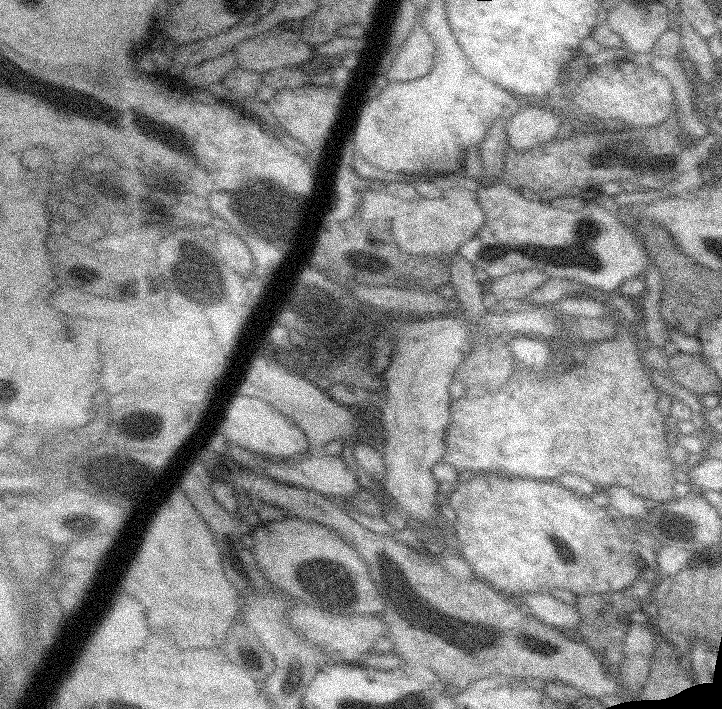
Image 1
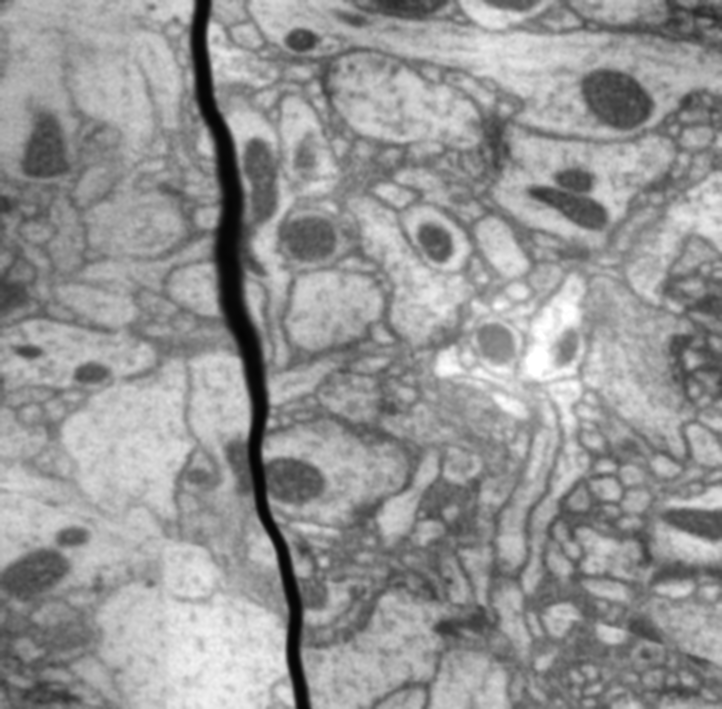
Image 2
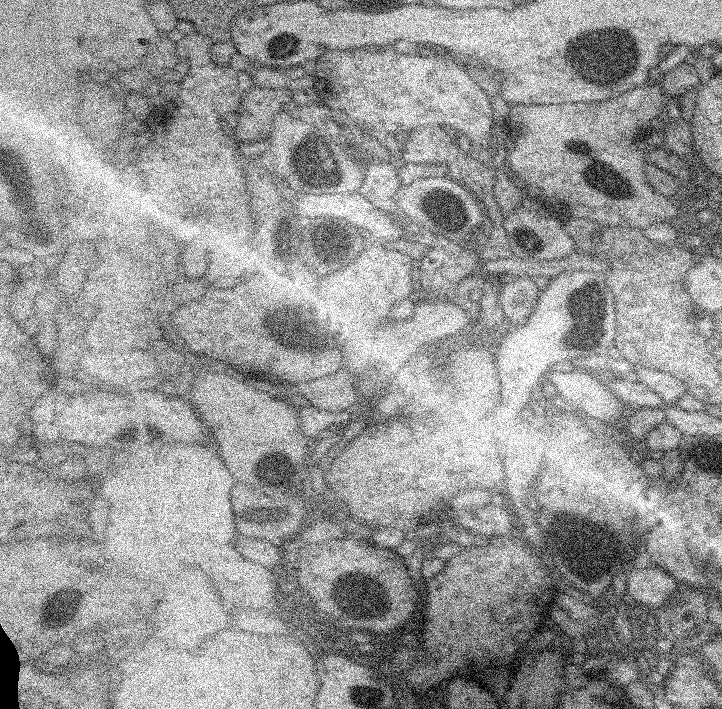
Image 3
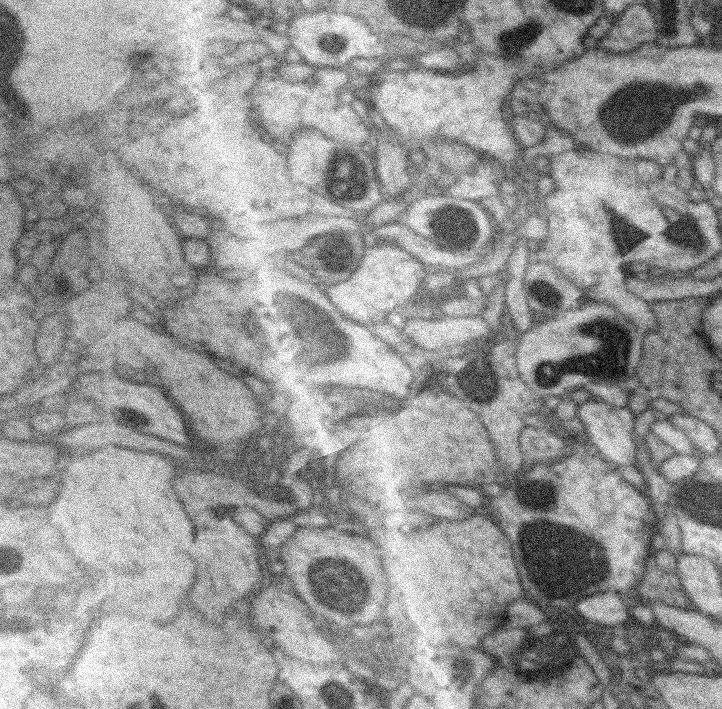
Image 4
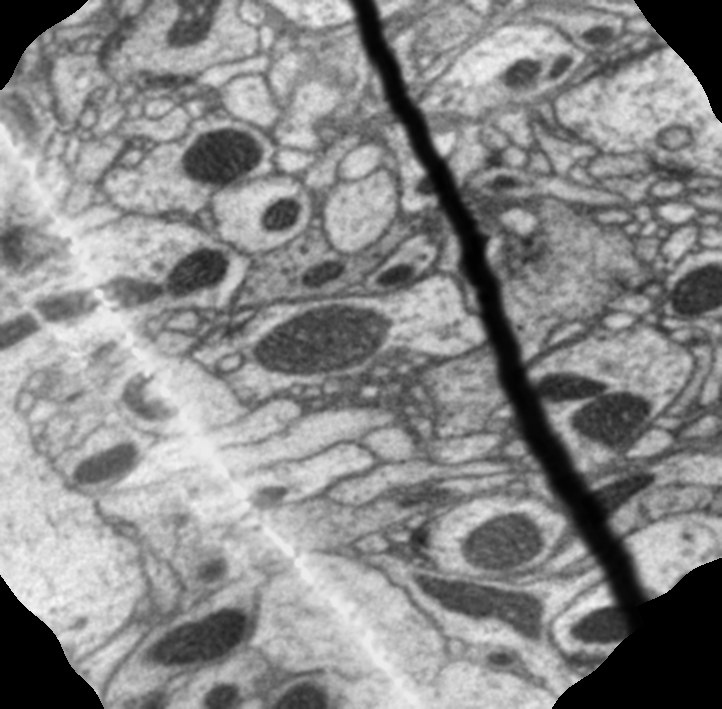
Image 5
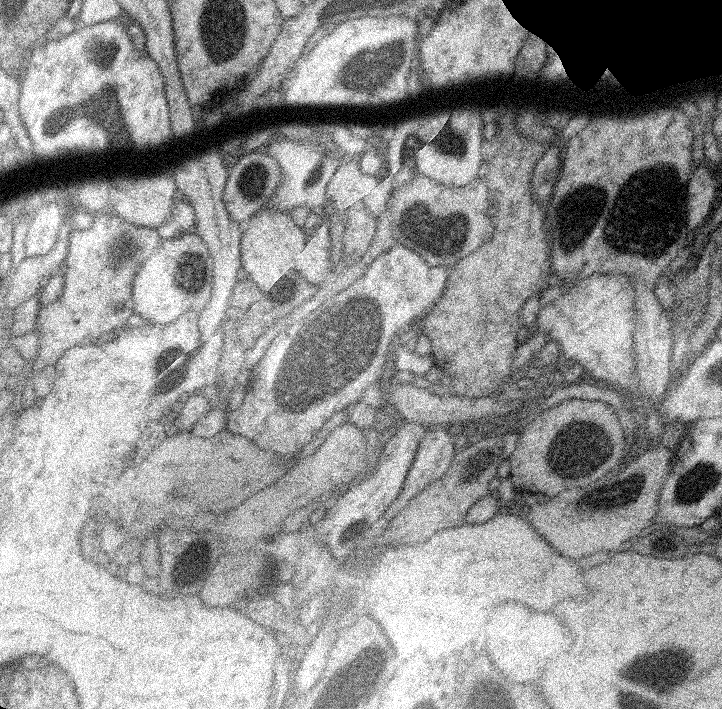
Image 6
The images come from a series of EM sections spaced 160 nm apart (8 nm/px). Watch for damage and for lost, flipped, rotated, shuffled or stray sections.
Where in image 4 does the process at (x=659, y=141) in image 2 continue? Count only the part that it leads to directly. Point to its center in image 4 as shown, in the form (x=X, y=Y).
(x=606, y=228)

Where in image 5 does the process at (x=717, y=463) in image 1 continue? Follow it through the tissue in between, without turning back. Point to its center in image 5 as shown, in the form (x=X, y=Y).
(x=681, y=240)

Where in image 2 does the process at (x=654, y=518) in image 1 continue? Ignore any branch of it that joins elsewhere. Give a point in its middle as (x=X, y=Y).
(x=721, y=531)

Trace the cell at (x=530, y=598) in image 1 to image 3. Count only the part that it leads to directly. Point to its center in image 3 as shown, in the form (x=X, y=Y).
(x=654, y=587)

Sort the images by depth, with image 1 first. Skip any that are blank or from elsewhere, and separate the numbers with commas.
1, 5, 6, 4, 3, 2

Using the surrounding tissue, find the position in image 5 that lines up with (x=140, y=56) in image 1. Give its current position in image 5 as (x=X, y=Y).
(x=11, y=258)

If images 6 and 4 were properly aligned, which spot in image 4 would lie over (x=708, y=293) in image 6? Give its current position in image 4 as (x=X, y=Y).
(x=520, y=641)

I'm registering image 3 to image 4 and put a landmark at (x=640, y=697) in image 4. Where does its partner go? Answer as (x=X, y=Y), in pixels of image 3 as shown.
(x=691, y=673)

